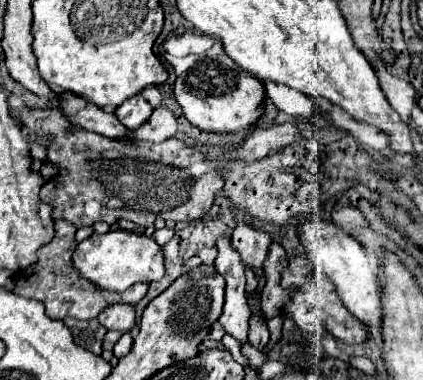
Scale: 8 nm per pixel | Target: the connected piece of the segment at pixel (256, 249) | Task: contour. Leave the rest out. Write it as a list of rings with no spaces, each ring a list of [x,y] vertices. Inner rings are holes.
[[[237,224],[231,234],[231,242],[235,244],[235,250],[243,256],[243,264],[253,266],[253,270],[257,274],[263,268],[267,248],[273,240],[263,230],[255,230],[249,224]]]

